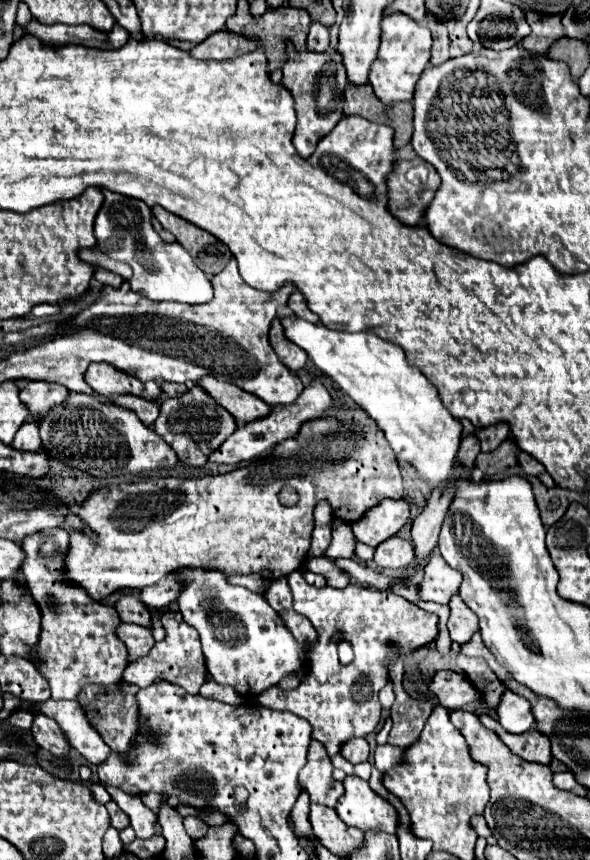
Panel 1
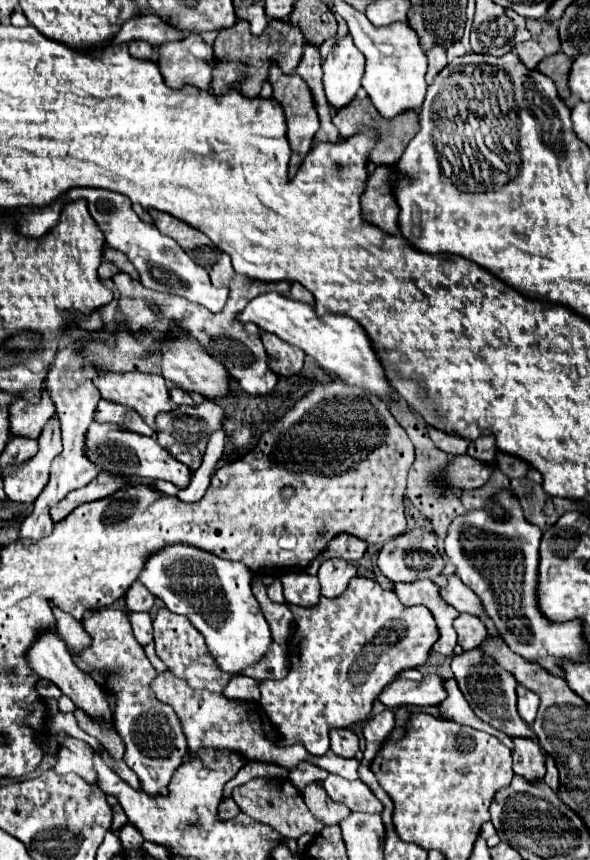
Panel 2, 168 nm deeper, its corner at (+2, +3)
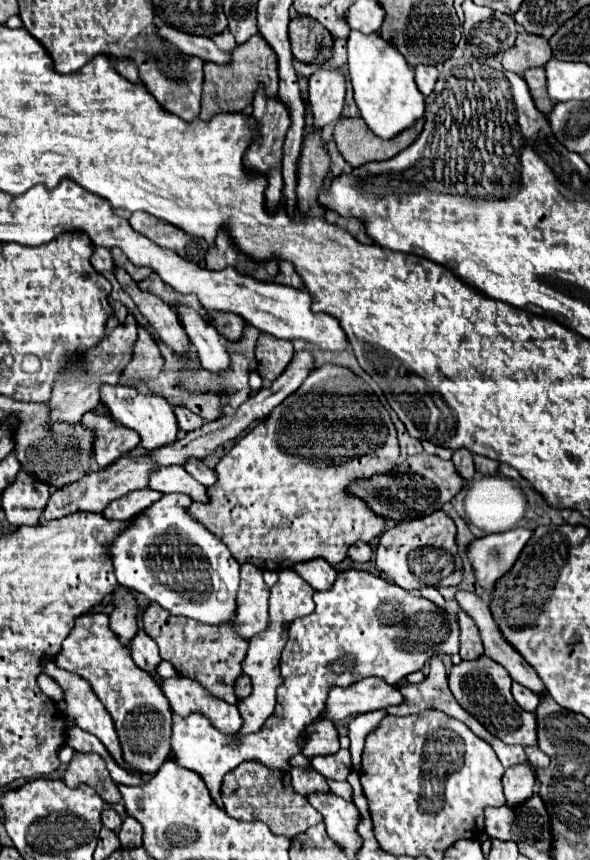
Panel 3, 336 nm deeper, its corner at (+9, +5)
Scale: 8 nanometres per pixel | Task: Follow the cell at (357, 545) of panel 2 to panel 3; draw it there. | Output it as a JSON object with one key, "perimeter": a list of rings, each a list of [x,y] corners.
{"perimeter":[[[357,543],[355,547],[351,547],[349,551],[349,557],[357,563],[369,563],[371,561],[371,555],[373,555],[373,549],[369,543]]]}

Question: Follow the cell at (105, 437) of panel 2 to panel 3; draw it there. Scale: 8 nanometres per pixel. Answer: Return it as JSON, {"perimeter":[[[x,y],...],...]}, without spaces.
{"perimeter":[[[163,467],[163,471],[155,471],[155,475],[151,475],[149,487],[163,495],[165,493],[185,493],[193,501],[199,501],[199,503],[209,501],[207,487],[197,483],[183,467]]]}

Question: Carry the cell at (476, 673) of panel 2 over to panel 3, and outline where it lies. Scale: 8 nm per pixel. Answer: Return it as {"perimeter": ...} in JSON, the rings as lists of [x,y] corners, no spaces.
{"perimeter":[[[485,655],[475,661],[461,661],[453,665],[449,673],[449,689],[463,709],[467,709],[491,735],[507,745],[537,745],[537,717],[535,713],[523,711],[511,695],[511,677],[499,663]]]}

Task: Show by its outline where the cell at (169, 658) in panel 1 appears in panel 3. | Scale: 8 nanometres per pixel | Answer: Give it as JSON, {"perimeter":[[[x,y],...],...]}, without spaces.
{"perimeter":[[[149,603],[143,611],[143,629],[159,645],[161,659],[171,661],[179,675],[197,681],[203,689],[211,691],[219,699],[225,699],[227,703],[239,701],[233,687],[237,677],[243,675],[241,663],[247,655],[249,643],[235,631],[233,619],[219,625],[205,625],[189,617],[175,617],[159,607],[159,603]]]}

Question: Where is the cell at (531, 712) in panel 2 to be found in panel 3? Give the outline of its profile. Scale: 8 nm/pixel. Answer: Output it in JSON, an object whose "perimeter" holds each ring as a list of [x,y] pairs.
{"perimeter":[[[513,683],[513,697],[519,703],[519,707],[525,711],[535,711],[539,705],[539,697],[519,683]]]}

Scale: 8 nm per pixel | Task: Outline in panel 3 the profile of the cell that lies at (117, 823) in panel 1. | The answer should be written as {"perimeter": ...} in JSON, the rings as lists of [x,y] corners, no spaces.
{"perimeter":[[[105,807],[105,811],[101,813],[101,821],[103,821],[103,825],[107,825],[111,831],[119,831],[119,827],[121,827],[121,823],[123,823],[123,819],[121,819],[121,815],[113,809],[113,807]]]}

